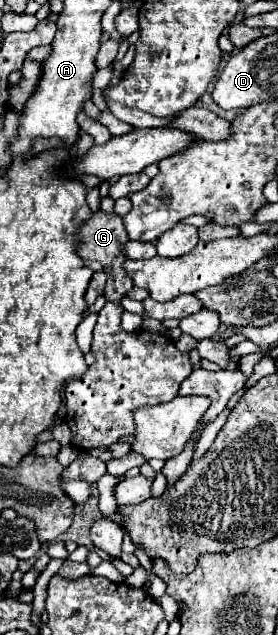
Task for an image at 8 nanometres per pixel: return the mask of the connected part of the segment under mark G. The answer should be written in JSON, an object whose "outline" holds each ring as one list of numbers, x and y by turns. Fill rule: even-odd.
{"outline":[[95,212,91,216,91,220,87,220,81,226,81,238,79,238,79,246,77,246,77,254,83,260,97,260,103,264,103,270,107,274,107,286,105,286,105,296,109,302,121,302,121,298,133,288,133,280,127,276,127,272,123,270,123,262,125,262,125,244,129,242,123,218,117,214,105,214,105,212]]}

